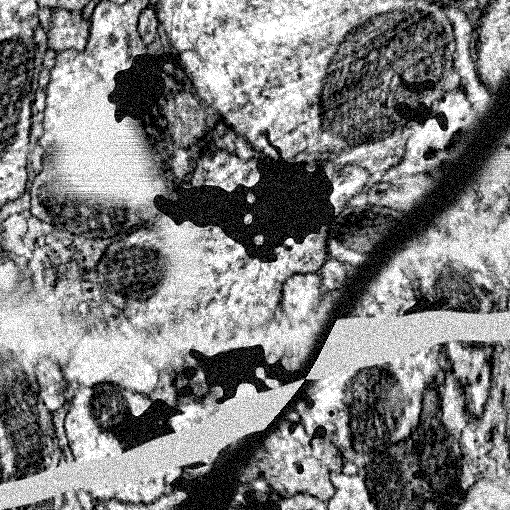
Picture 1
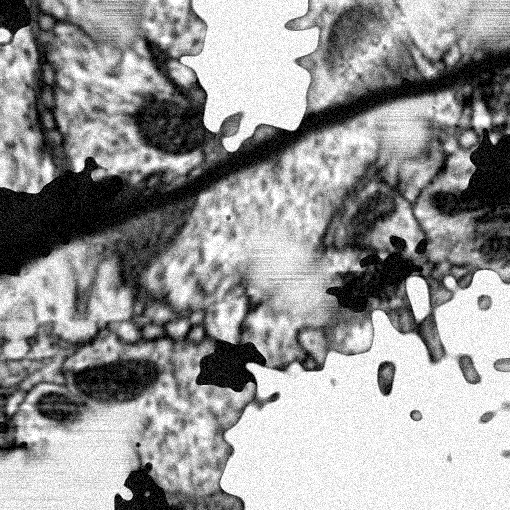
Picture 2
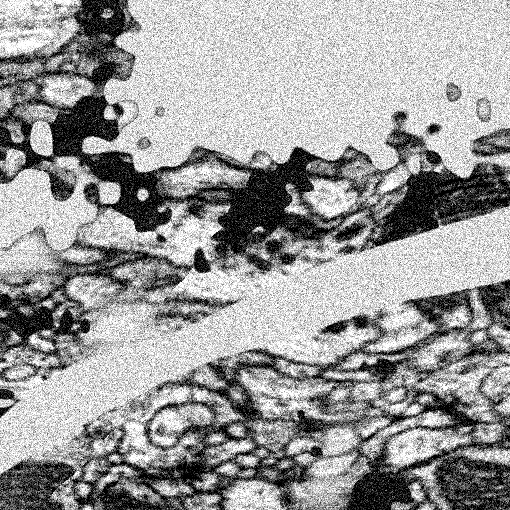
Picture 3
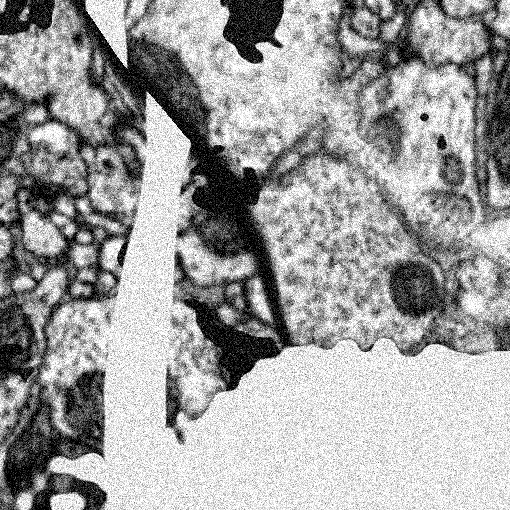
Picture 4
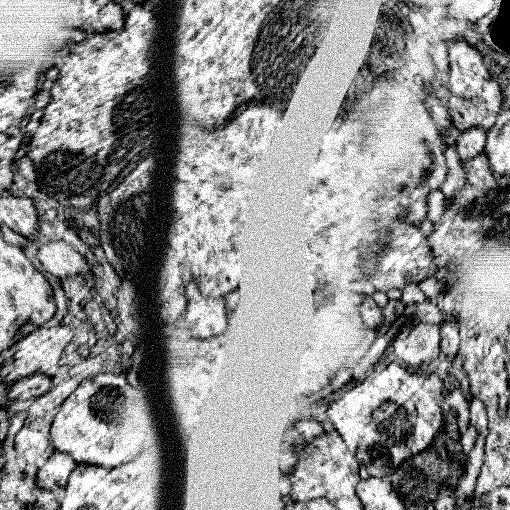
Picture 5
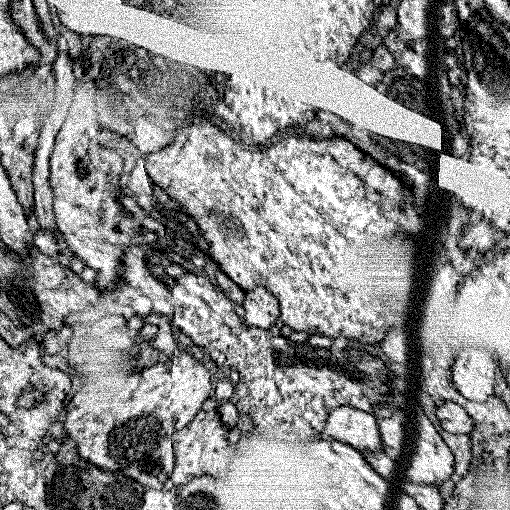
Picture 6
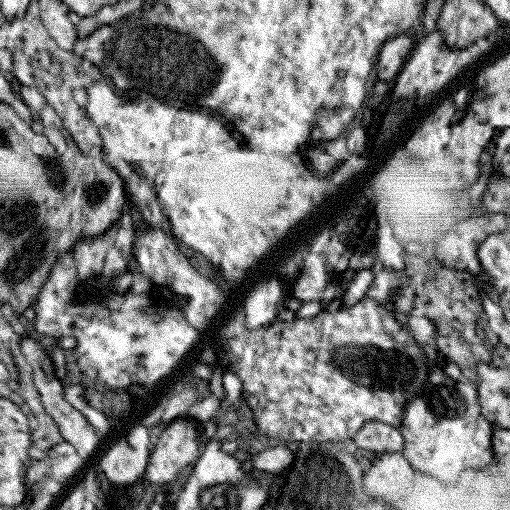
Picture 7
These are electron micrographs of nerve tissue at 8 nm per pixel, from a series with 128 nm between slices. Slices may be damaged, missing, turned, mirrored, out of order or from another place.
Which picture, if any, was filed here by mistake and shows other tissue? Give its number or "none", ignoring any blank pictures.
3

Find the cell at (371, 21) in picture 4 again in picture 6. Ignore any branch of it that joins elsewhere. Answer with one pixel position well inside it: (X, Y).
(387, 19)

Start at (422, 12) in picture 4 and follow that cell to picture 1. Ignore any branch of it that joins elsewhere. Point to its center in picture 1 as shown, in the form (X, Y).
(67, 31)

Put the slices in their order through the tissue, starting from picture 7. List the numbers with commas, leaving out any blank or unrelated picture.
7, 2, 5, 6, 1, 4

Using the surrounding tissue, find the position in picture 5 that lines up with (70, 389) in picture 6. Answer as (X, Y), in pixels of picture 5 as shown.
(451, 356)

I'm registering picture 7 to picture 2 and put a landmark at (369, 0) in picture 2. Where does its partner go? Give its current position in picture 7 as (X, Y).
(173, 15)

